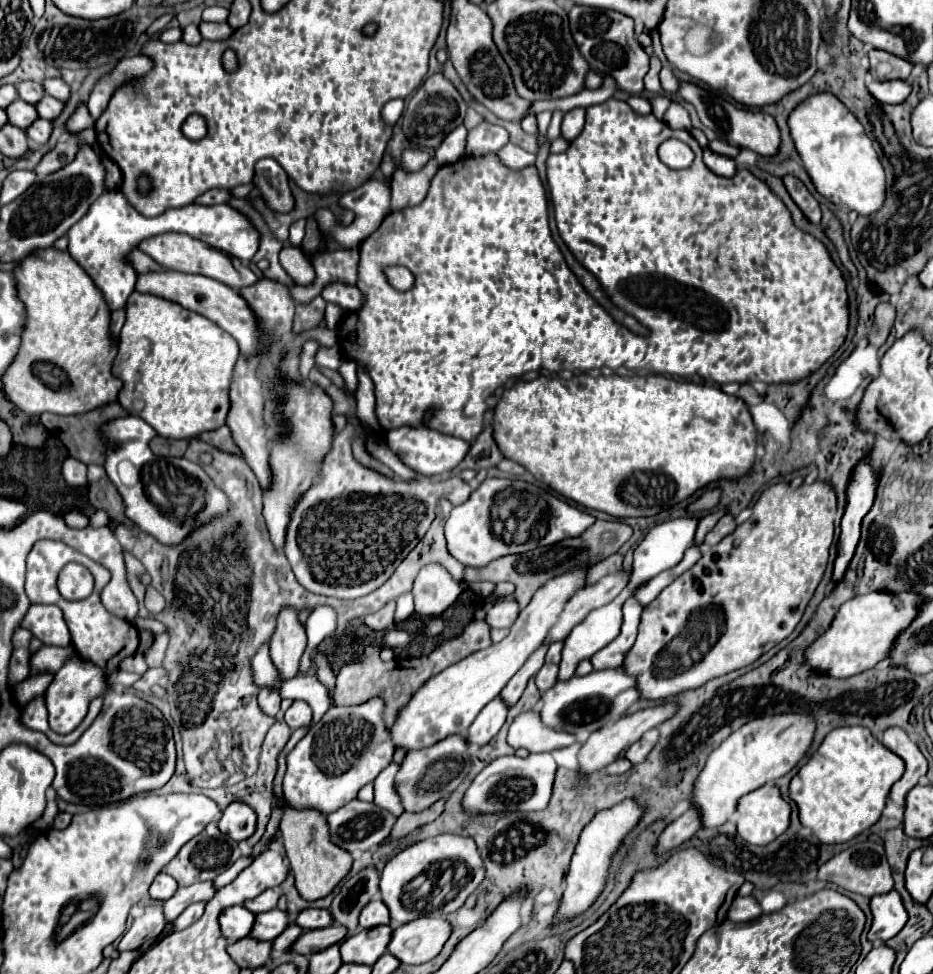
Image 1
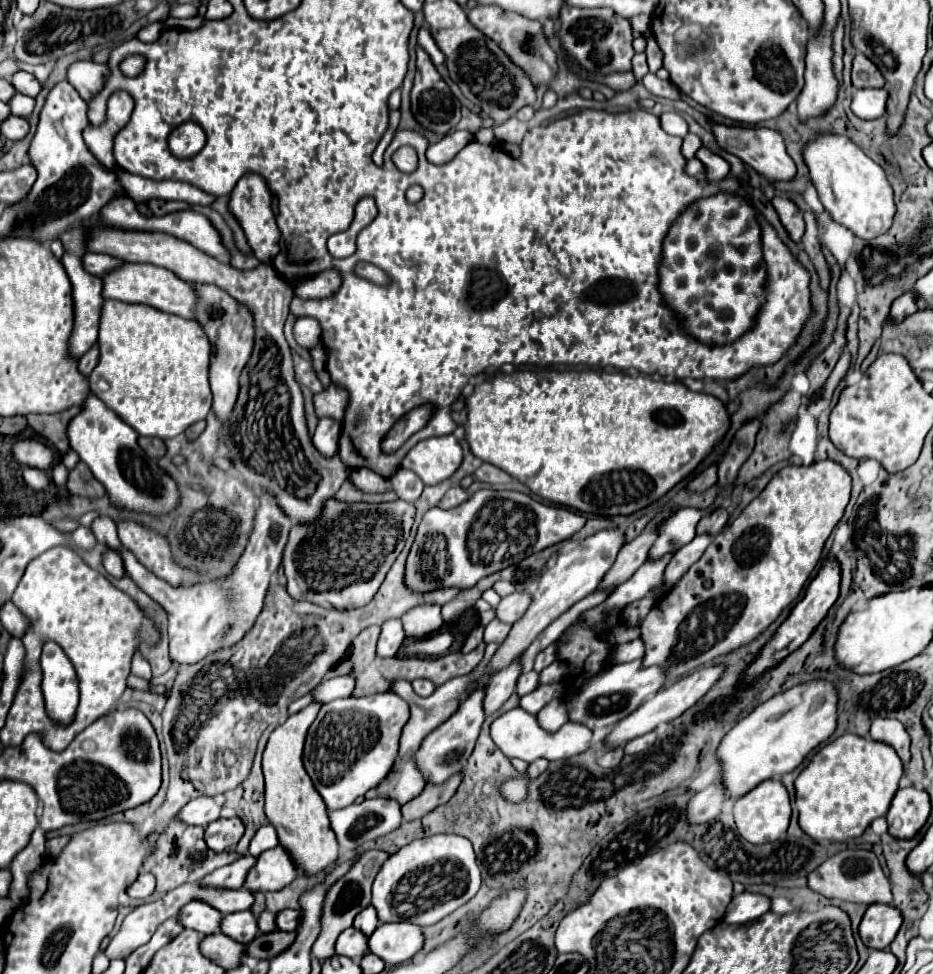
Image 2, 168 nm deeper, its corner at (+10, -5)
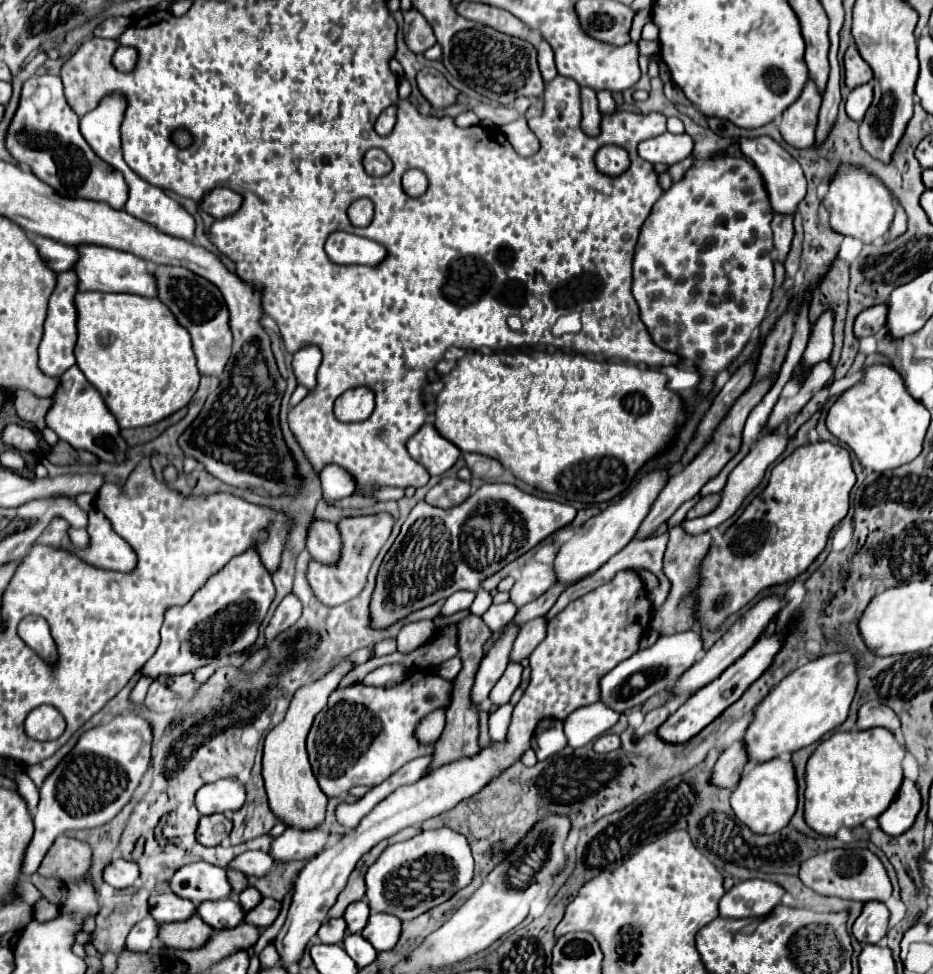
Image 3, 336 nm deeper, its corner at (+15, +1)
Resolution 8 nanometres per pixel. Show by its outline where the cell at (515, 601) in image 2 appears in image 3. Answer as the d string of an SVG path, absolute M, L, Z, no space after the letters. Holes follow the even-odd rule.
M529 560L521 568L521 576L511 588L511 602L521 608L527 602L535 600L543 592L547 592L557 582L557 576L553 576L551 564L541 564L537 560Z

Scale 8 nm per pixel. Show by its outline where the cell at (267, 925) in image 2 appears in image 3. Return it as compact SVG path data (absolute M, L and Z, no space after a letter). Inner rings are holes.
M247 886L247 888L239 894L239 904L241 904L241 908L243 908L245 912L251 910L251 908L255 908L259 902L261 902L261 894L259 894L259 890L253 888L253 886Z

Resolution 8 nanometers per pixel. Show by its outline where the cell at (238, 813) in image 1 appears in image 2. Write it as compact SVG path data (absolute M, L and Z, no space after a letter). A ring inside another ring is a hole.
M218 818L206 828L206 844L212 850L222 852L224 848L236 846L242 834L244 834L244 826L240 818Z

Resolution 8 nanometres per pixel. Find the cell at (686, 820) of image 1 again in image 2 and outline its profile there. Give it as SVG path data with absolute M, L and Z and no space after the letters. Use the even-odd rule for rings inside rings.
M808 682L784 694L778 694L742 718L720 742L716 758L722 766L720 775L708 786L692 794L686 808L688 824L706 824L720 814L728 798L738 798L754 790L760 782L792 772L806 754L824 742L836 728L836 690L826 682Z

